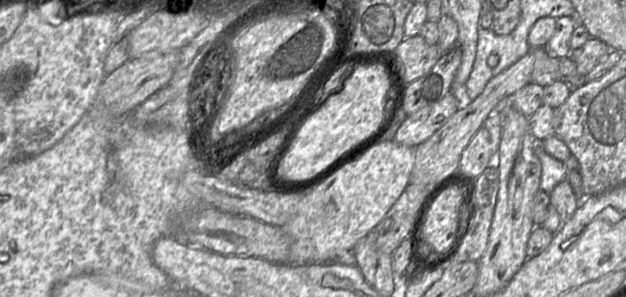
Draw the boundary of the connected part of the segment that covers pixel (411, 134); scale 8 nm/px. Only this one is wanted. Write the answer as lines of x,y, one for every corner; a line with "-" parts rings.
449,92
440,101
407,116
394,140
399,144
416,148
429,139
457,110
458,101

